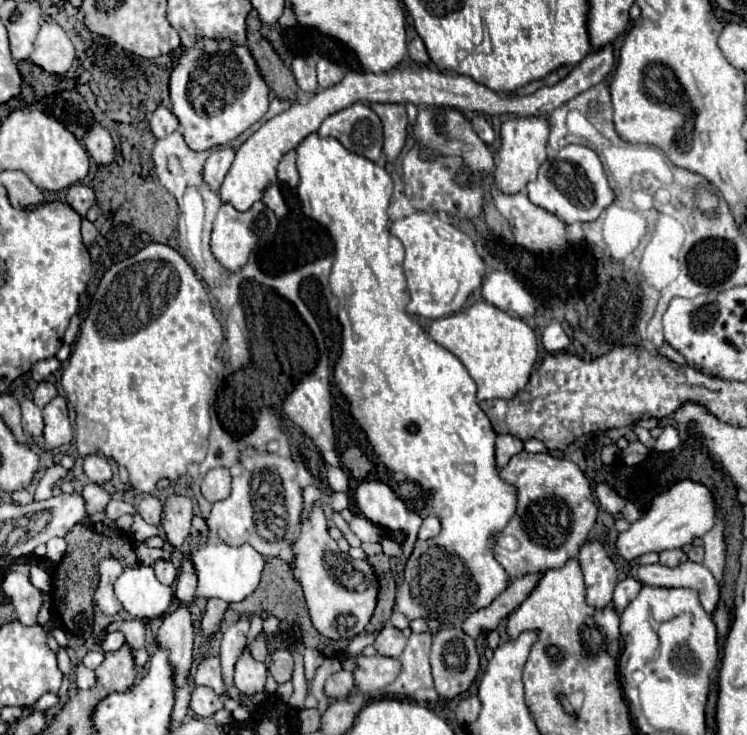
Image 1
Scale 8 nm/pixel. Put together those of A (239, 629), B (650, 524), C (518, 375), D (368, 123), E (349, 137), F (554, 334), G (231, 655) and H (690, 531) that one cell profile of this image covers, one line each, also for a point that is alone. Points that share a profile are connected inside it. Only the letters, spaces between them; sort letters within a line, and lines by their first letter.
A G
B H
C
D E
F

